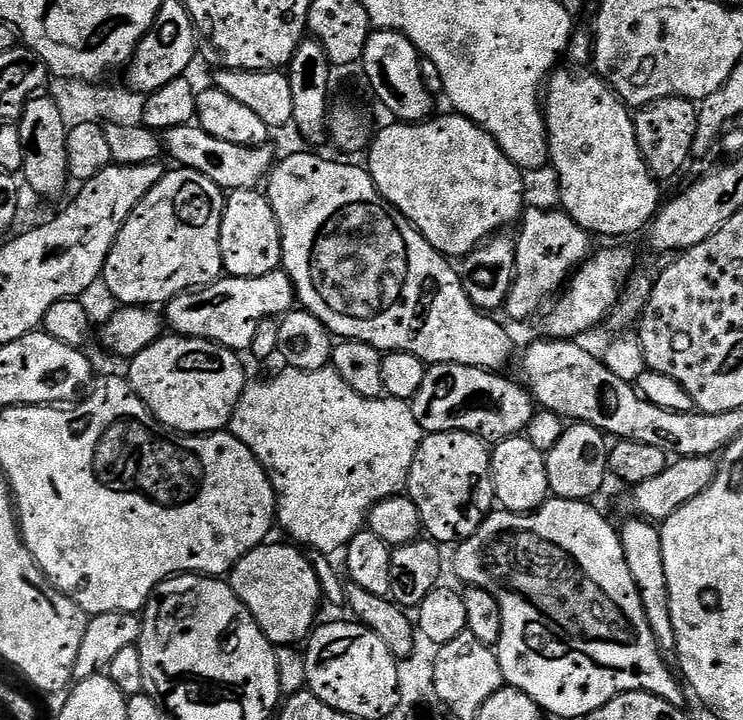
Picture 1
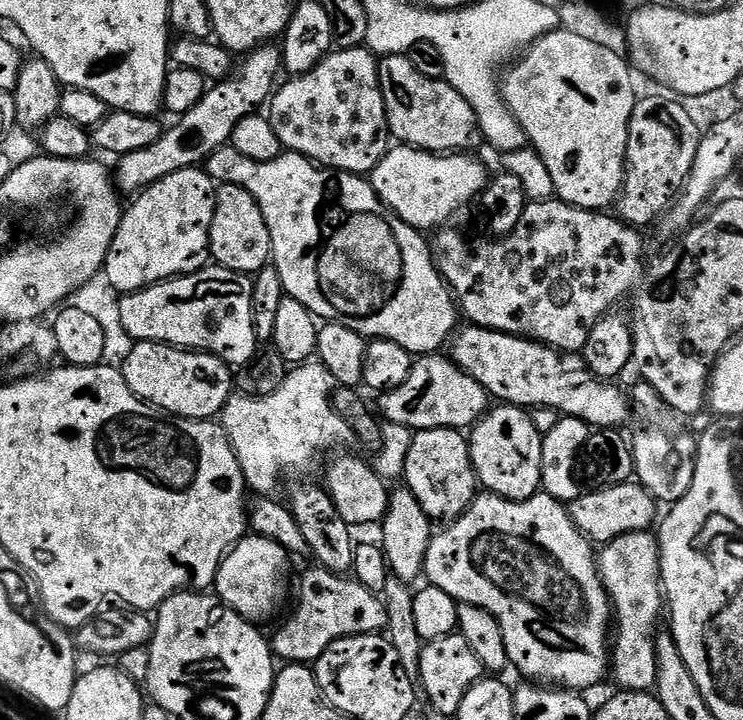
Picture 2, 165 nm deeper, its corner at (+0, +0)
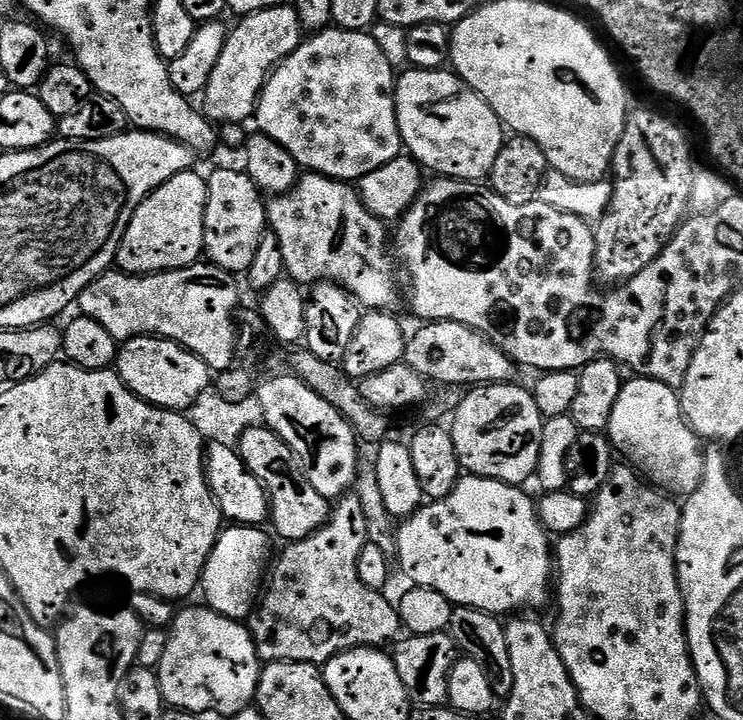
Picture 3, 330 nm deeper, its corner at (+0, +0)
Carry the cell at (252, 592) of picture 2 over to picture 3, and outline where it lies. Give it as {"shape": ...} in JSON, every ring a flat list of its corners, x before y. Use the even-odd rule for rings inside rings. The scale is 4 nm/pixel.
{"shape":[[228,526,221,531,214,550,206,562,202,577,203,603,207,607,213,608,226,618,241,622,247,621,252,615,261,595,270,561,274,556,272,544,268,541,269,533,264,531,265,529,260,526,255,528]]}

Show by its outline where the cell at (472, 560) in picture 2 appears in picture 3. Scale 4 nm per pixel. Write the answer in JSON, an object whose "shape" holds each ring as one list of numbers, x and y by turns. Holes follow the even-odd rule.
{"shape":[[464,474,461,475,459,482,454,486,454,490,450,494,446,494,446,498,425,503,414,515,407,517,401,523,404,525,401,528,399,525,396,532,396,560,398,565,400,564,401,570,404,571,405,578,409,580,407,583,417,588,438,590,438,594,445,596,453,606,477,608,483,612,491,612,497,618,503,617,503,612,512,614,517,610,536,610,532,608,542,607,547,600,549,603,550,577,554,572,554,548,550,543,550,533,540,524,537,501,531,500,524,491,523,487,514,484,503,484,497,480,487,480,485,476]]}

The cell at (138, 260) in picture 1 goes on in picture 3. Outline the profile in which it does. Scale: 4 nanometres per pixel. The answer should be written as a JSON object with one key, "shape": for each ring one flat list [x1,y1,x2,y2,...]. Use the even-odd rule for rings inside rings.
{"shape":[[189,170,170,178,158,186,134,210,130,226,116,251,115,267,130,276,150,276,153,272,173,272,179,268,189,268,201,259,204,251,204,215,206,214,206,190,208,181,196,170]]}

